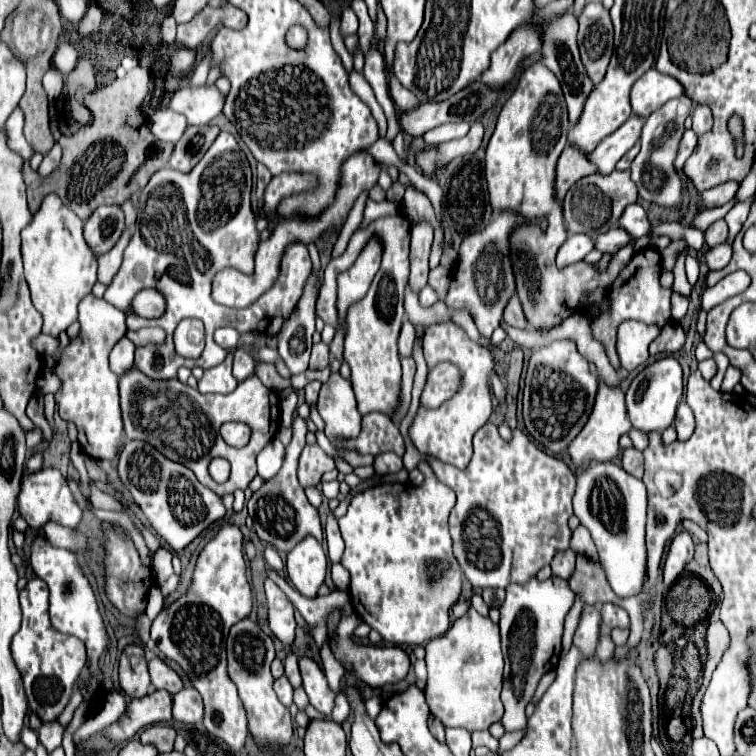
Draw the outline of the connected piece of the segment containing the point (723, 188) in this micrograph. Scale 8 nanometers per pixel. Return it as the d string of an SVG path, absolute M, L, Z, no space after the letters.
M728 181L728 183L724 183L724 185L718 185L718 187L712 187L712 189L704 191L704 193L702 193L704 207L710 209L710 207L720 207L720 205L728 203L728 201L736 195L738 187L740 187L738 181Z

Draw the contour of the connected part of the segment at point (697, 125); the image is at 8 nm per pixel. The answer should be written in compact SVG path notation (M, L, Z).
M696 105L694 113L692 113L692 131L700 137L704 133L708 133L712 129L712 113L710 113L710 107L708 105Z

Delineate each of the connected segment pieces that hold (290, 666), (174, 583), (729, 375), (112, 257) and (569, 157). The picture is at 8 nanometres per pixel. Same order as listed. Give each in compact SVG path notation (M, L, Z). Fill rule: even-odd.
M288 655L286 661L284 661L284 665L286 665L286 677L288 677L290 685L294 689L302 687L302 679L300 679L300 671L298 671L298 659L294 655Z
M175 555L173 557L172 564L173 564L174 573L168 579L167 584L164 584L161 587L161 592L164 597L167 597L171 593L176 592L181 580L182 565L179 556Z
M728 367L726 375L724 375L724 383L722 383L722 391L724 393L730 393L734 391L734 387L740 383L740 369L736 367Z
M126 229L120 237L120 241L114 245L112 251L108 251L104 257L98 257L98 281L108 285L112 281L112 275L118 273L120 265L122 265L122 251L130 241L130 231Z
M568 145L560 159L558 159L558 167L556 167L556 193L558 199L562 199L566 195L566 191L582 177L596 173L596 165L592 165L592 161L588 161L588 153L580 153L578 149L572 149L572 145Z

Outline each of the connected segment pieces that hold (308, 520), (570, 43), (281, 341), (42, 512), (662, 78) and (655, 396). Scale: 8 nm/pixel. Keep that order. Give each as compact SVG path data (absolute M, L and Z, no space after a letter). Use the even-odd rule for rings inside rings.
M294 417L292 421L292 441L286 447L286 455L284 455L284 465L282 469L276 473L276 477L272 477L270 481L266 481L246 503L250 517L254 519L254 531L256 535L274 545L280 553L288 553L296 543L300 543L306 535L316 537L318 541L324 539L324 531L322 531L322 523L318 517L318 509L312 507L304 495L304 487L298 483L296 477L296 467L298 467L298 457L304 449L304 437L306 437L306 423L300 417Z
M566 13L558 21L552 21L548 25L548 29L544 31L544 43L542 43L544 65L562 83L562 91L564 91L564 97L566 97L568 115L570 115L572 125L576 125L576 121L580 119L580 113L584 109L584 101L588 99L588 93L594 89L594 83L588 81L588 73L584 73L584 63L580 61L580 51L578 51L578 45L576 45L576 33L578 33L578 21L574 19L572 13Z
M310 275L304 293L296 305L296 311L288 317L278 333L278 353L284 359L290 373L302 373L308 369L312 333L314 333L314 303L316 303L316 277Z
M40 469L36 473L24 473L18 493L18 511L32 529L44 527L46 521L56 521L64 527L76 529L82 519L82 509L74 501L66 477L58 469Z
M650 69L632 87L630 103L636 115L648 117L648 113L654 113L656 109L660 109L664 101L682 97L682 95L684 95L684 87L680 85L680 81L660 73L658 69Z
M662 357L648 367L644 367L630 383L626 391L626 409L628 419L634 429L640 429L644 433L650 431L664 431L674 423L676 407L682 399L684 383L682 383L682 367L674 357Z

